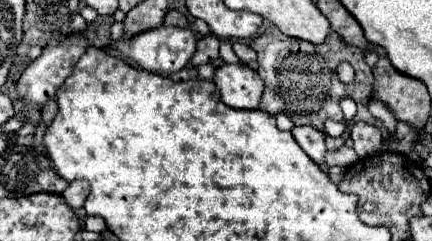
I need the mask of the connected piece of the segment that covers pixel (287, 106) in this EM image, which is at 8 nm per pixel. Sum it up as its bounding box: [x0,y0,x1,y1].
[251,27,377,131]

